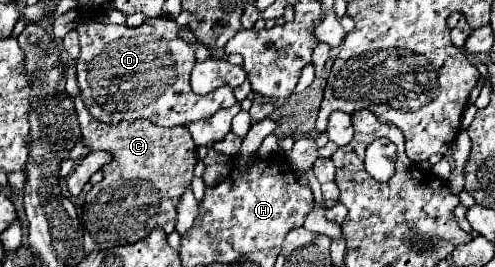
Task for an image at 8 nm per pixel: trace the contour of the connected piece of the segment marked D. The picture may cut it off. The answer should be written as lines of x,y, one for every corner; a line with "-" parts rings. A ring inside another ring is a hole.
149,18
139,28
83,20
77,32
81,54
75,68
81,98
87,110
101,122
151,120
159,126
187,126
207,120
217,110
237,102
229,86
221,86
207,96
199,96
191,90
189,74
195,64
195,48
179,38
175,20

